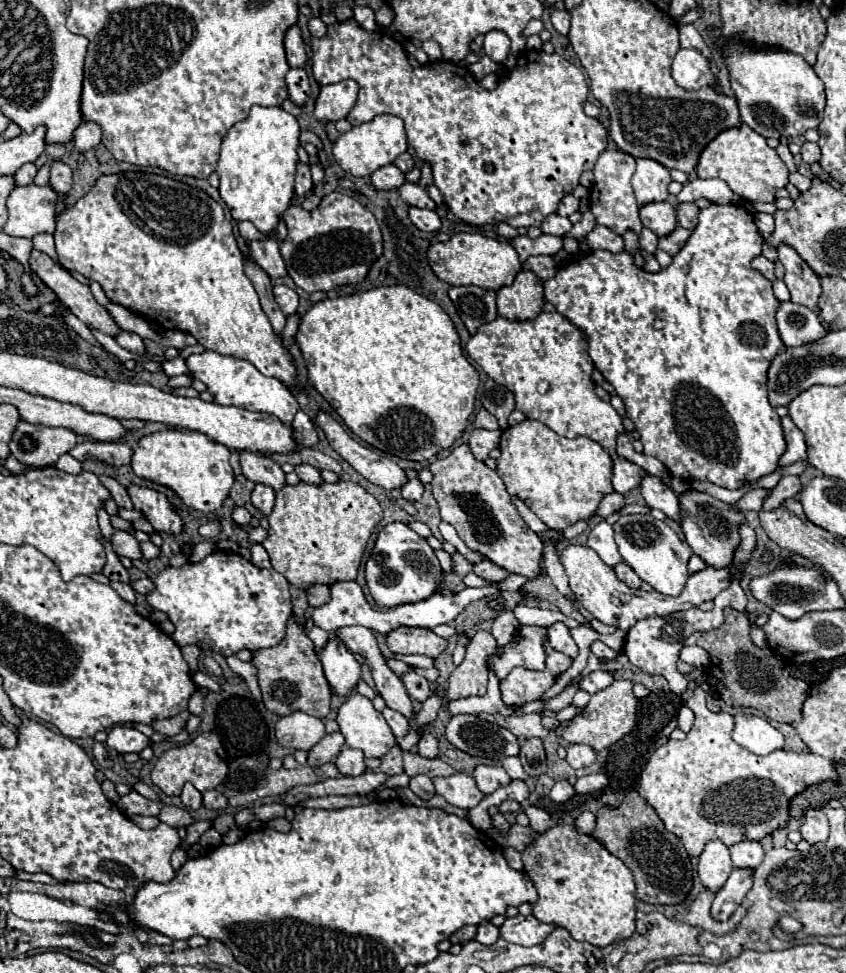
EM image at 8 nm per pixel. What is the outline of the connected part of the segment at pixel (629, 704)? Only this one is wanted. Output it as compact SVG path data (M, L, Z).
M616 679L610 687L592 695L590 703L584 709L584 715L574 717L570 725L564 729L562 739L568 743L586 743L596 751L602 751L616 743L622 735L632 731L636 723L636 699L632 697L632 681Z

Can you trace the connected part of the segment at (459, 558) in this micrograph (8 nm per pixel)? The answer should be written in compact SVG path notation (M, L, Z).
M456 551L456 553L452 555L452 571L454 571L456 575L464 577L464 575L468 575L468 573L472 571L472 563L470 563L460 551Z

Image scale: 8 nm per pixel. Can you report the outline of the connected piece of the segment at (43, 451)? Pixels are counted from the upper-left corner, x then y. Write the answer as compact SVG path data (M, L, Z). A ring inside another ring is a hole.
M20 421L10 443L10 451L26 465L48 467L54 465L60 455L68 453L76 443L78 435L72 429Z

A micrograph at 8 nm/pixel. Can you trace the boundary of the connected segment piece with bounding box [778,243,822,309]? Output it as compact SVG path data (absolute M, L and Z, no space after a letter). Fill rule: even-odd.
M786 243L778 245L778 261L786 267L784 283L792 295L792 303L804 305L808 309L816 309L820 293L822 293L820 277L796 253L796 249Z

